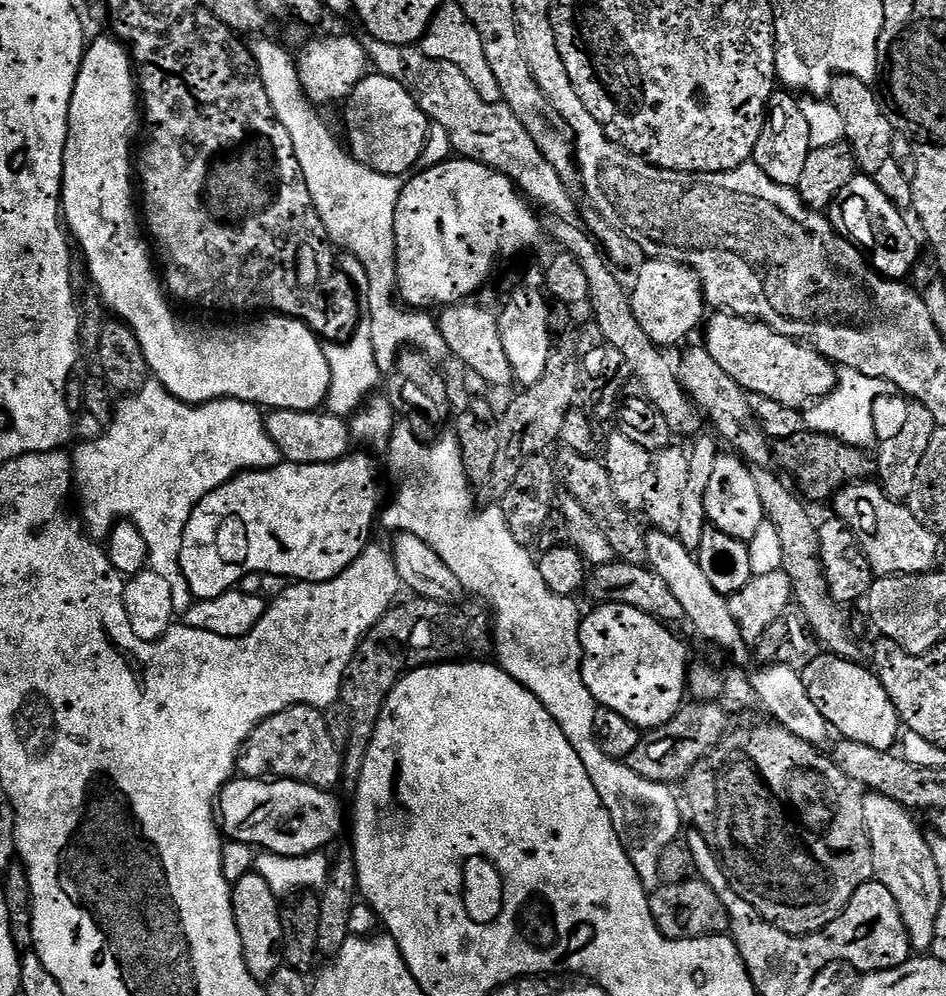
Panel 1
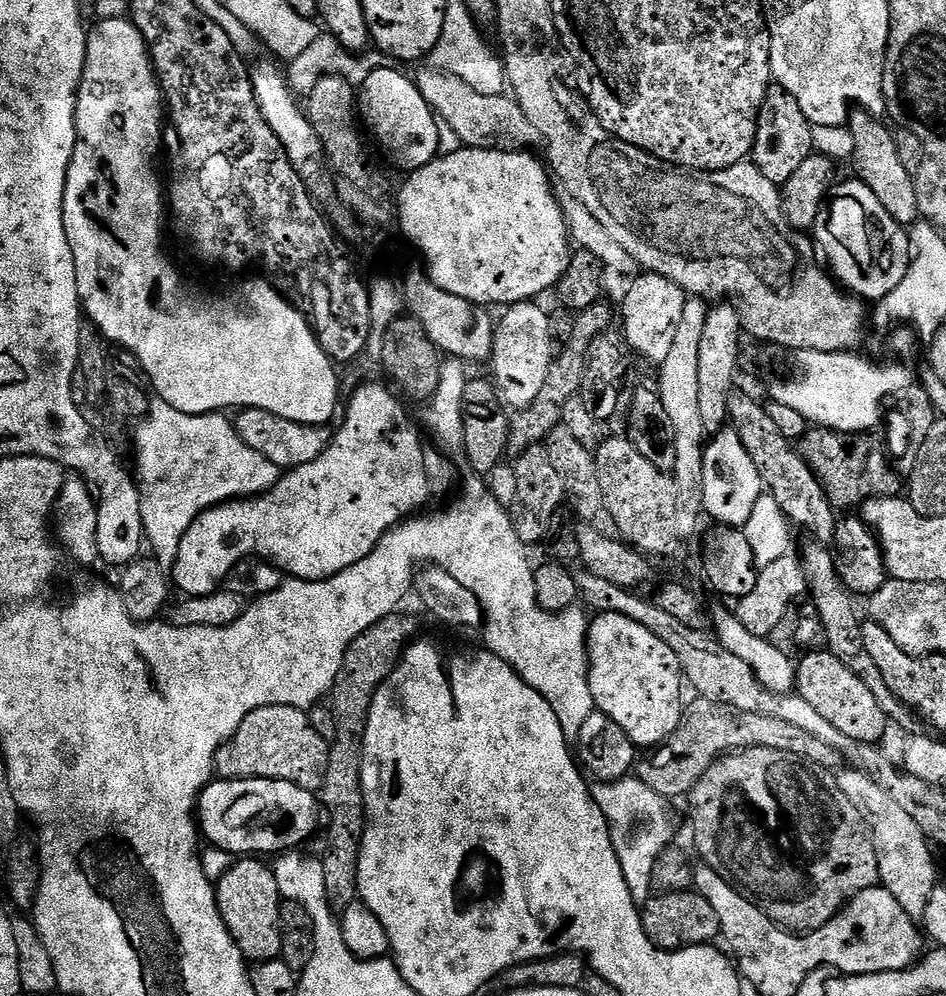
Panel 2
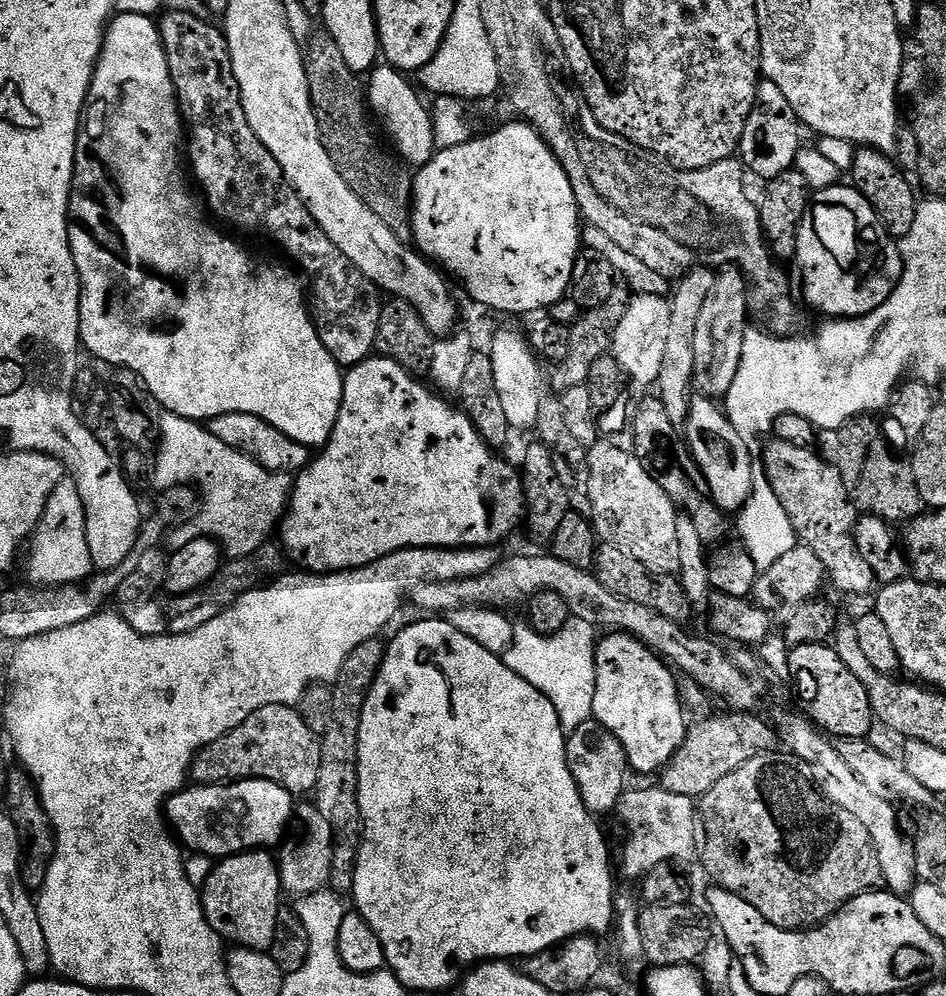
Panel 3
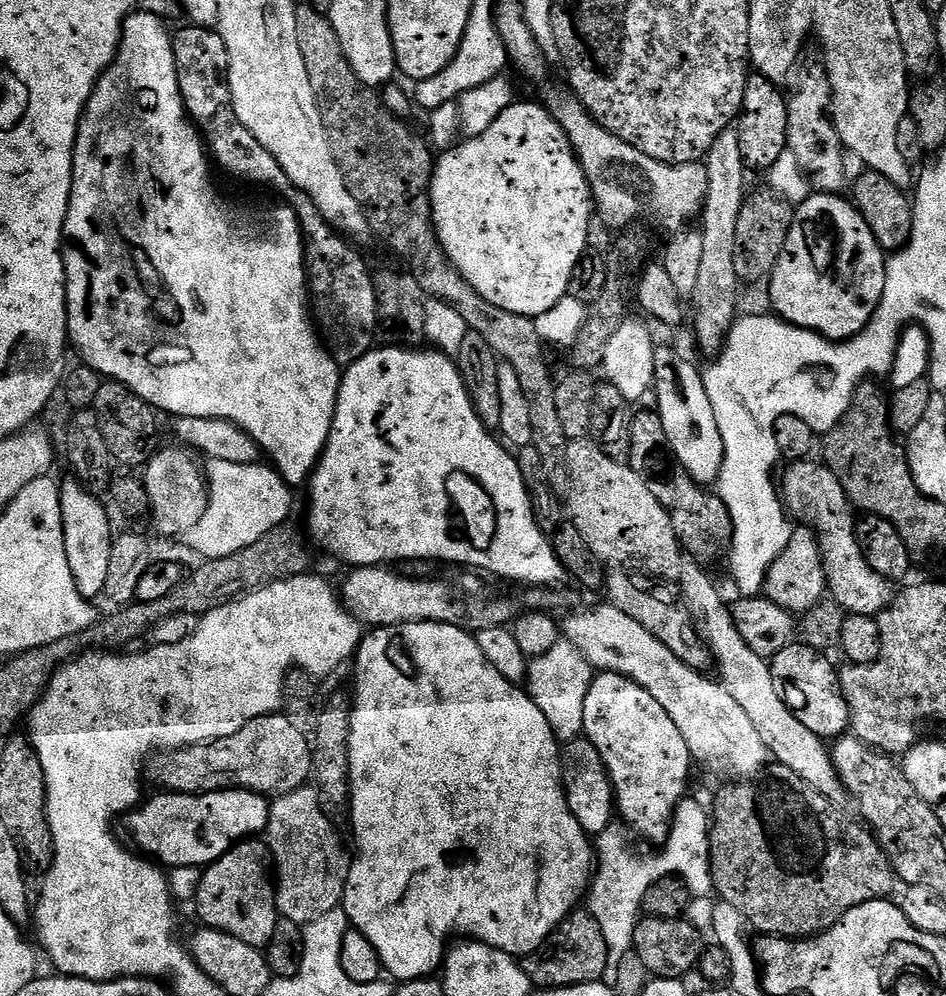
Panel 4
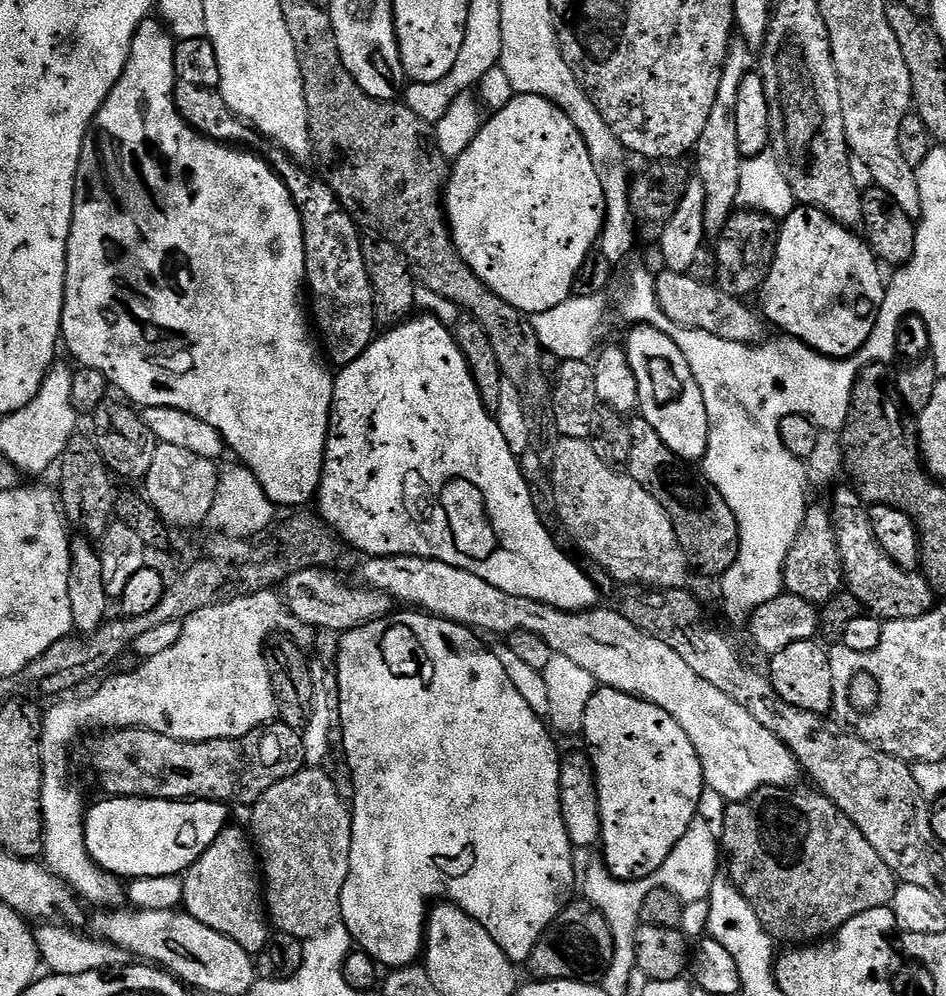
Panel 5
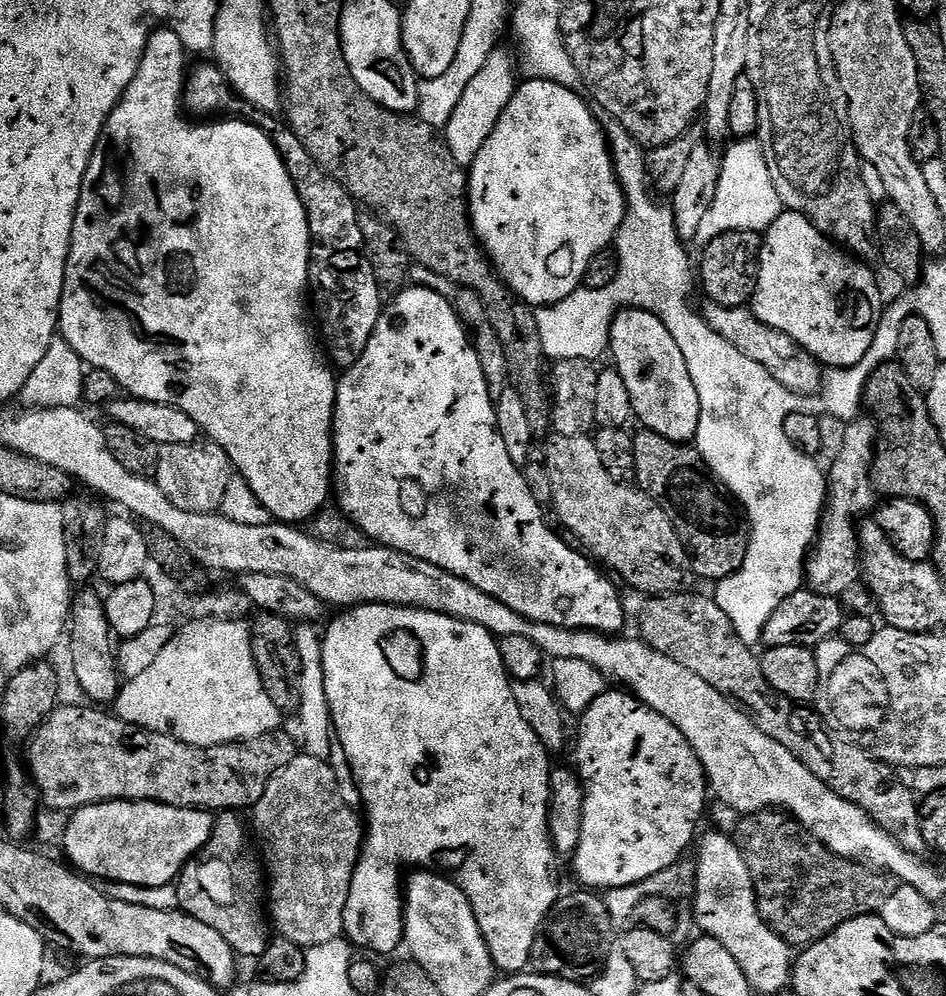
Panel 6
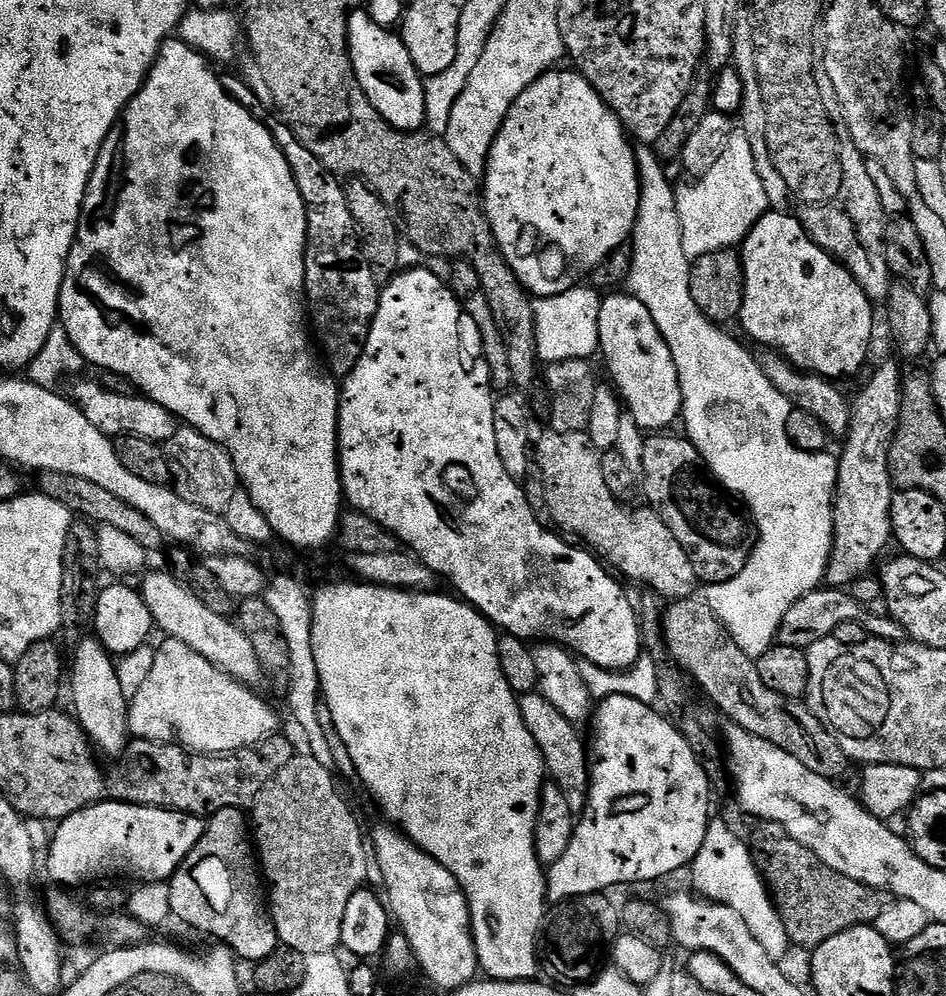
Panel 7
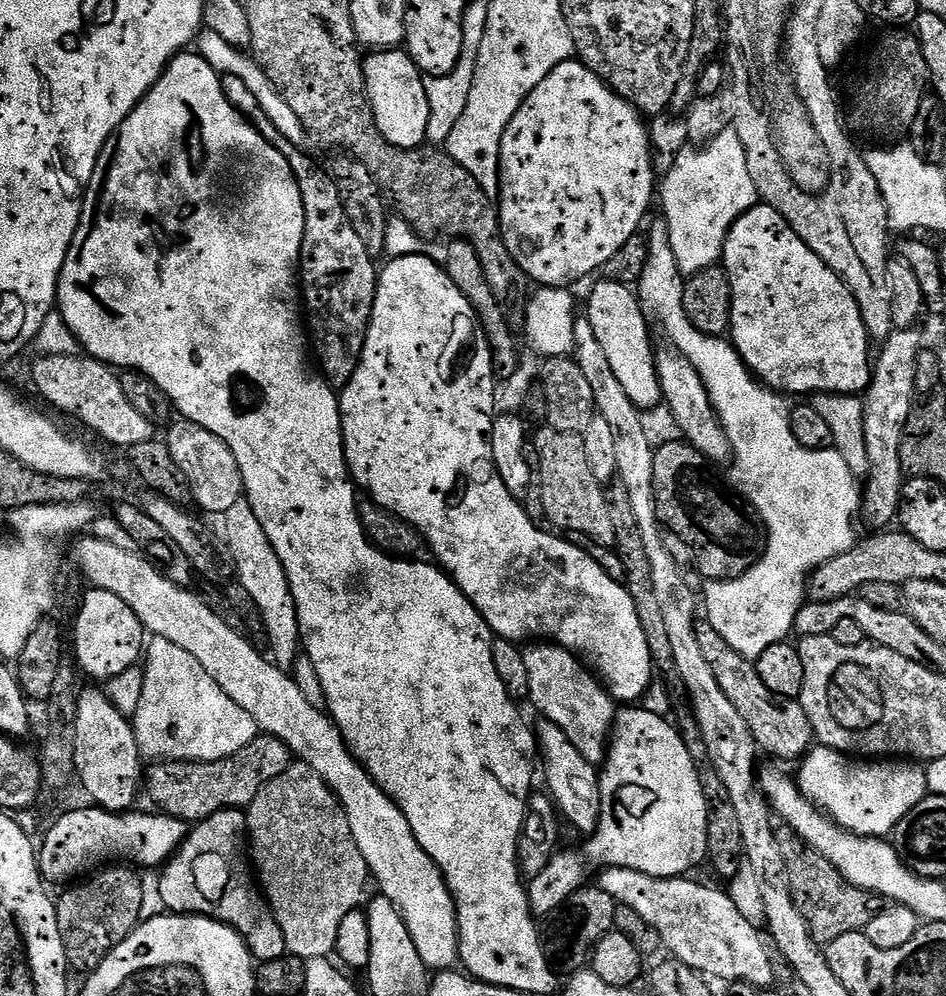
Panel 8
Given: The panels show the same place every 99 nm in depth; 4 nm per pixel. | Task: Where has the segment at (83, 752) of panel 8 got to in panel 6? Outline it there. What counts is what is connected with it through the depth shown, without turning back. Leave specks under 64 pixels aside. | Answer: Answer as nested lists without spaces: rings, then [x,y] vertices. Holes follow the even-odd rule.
[[[80,590],[75,593],[74,599],[72,601],[72,611],[70,613],[70,636],[72,632],[72,641],[68,644],[68,652],[72,655],[72,672],[76,675],[76,684],[81,688],[82,691],[85,692],[86,695],[89,696],[91,703],[96,706],[108,706],[115,701],[116,697],[120,695],[120,690],[122,687],[122,676],[117,669],[117,649],[114,647],[114,642],[112,644],[112,640],[114,641],[114,633],[112,631],[112,627],[108,625],[108,619],[106,618],[106,610],[104,609],[104,600],[102,596],[99,596],[96,592],[82,592],[86,590]]]

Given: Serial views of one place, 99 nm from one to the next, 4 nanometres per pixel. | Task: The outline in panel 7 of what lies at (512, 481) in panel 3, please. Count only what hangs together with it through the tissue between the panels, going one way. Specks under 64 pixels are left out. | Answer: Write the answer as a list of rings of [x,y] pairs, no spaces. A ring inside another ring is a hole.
[[[427,266],[401,271],[383,285],[380,305],[366,346],[362,350],[362,358],[358,358],[352,373],[343,377],[340,389],[340,417],[336,434],[343,499],[347,503],[349,500],[352,503],[349,505],[355,511],[374,518],[374,522],[381,524],[386,531],[393,532],[397,541],[417,556],[430,571],[435,572],[437,577],[444,579],[445,576],[457,588],[455,591],[477,612],[481,612],[501,633],[517,636],[525,642],[551,642],[561,645],[575,653],[580,660],[588,660],[592,664],[610,669],[611,672],[627,670],[633,667],[642,655],[637,605],[632,605],[632,600],[624,593],[623,586],[616,584],[617,577],[612,577],[608,573],[611,571],[591,551],[561,538],[555,531],[541,526],[538,518],[534,518],[527,491],[522,487],[521,481],[515,480],[506,470],[506,466],[502,466],[502,458],[498,458],[498,442],[494,442],[496,400],[490,370],[483,355],[476,353],[475,356],[474,353],[468,352],[464,356],[464,344],[460,341],[460,320],[462,321],[462,309],[451,287],[432,274]]]

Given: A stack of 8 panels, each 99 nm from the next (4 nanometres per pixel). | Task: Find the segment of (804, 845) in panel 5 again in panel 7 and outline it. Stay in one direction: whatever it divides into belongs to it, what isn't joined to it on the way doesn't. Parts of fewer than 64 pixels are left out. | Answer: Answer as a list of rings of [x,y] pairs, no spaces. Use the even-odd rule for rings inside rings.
[[[757,823],[750,832],[750,849],[780,912],[786,934],[796,948],[814,950],[822,946],[826,938],[842,934],[842,930],[859,924],[875,925],[878,914],[882,914],[890,902],[889,893],[854,882],[854,878],[846,878],[838,874],[838,870],[830,870],[830,866],[823,864],[780,824]]]

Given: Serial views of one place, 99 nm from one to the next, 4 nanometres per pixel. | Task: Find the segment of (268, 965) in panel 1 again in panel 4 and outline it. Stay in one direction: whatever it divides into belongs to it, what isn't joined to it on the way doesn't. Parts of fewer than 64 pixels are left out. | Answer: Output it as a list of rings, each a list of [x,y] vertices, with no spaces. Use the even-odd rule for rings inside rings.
[[[249,838],[241,840],[222,858],[203,869],[204,877],[196,888],[196,912],[200,915],[200,924],[205,928],[213,928],[216,932],[230,934],[238,938],[238,942],[246,942],[246,946],[267,949],[270,938],[274,938],[274,926],[278,919],[276,911],[276,886],[270,875],[270,853],[263,839]]]

